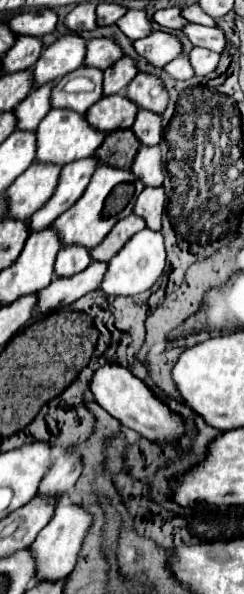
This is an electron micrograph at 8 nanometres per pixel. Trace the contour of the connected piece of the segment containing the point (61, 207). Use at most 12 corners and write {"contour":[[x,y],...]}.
{"contour":[[98,158],[62,168],[56,194],[30,216],[30,232],[52,224],[86,190]]}

